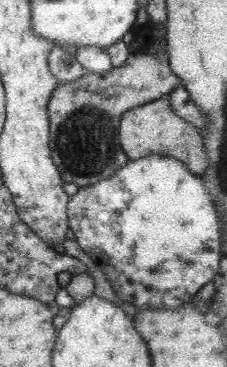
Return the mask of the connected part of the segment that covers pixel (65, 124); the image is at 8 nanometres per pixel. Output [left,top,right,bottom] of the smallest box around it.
[47,23,181,188]

